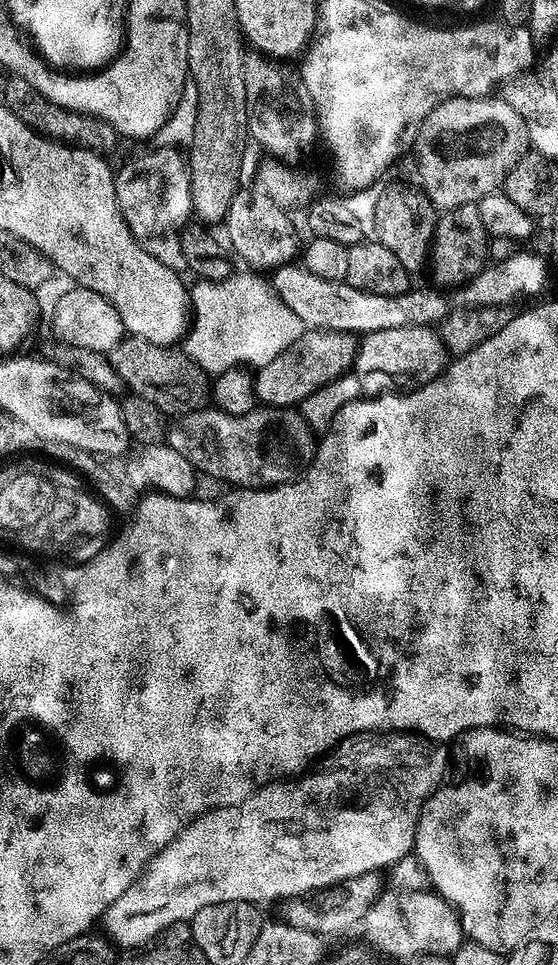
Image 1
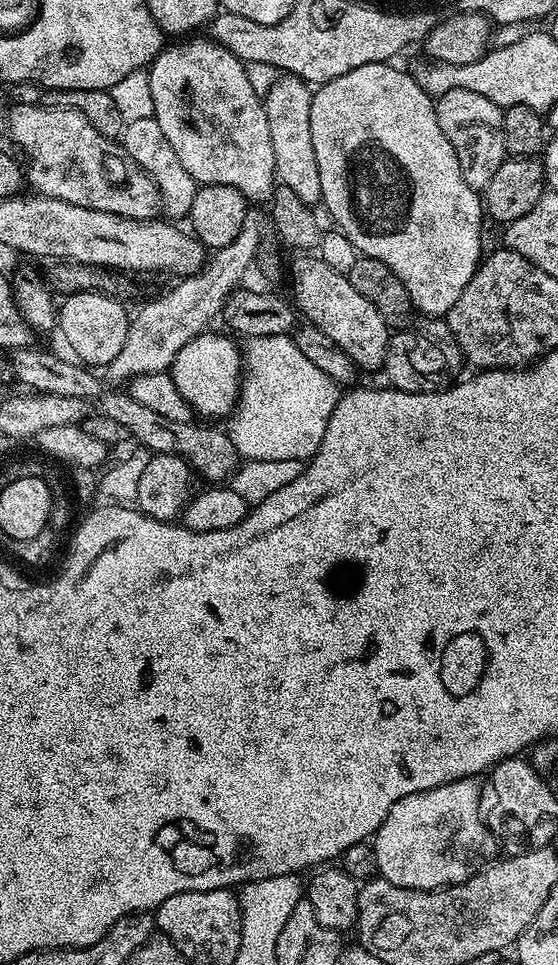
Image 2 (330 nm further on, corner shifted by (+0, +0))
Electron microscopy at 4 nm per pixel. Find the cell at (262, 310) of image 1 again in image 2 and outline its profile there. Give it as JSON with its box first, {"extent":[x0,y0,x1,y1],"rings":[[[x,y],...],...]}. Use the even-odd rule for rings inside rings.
{"extent":[230,335,337,460],"rings":[[[291,335],[253,336],[247,344],[242,352],[246,363],[242,368],[240,399],[236,401],[236,410],[230,417],[230,435],[236,452],[244,460],[311,460],[326,434],[326,422],[330,422],[330,414],[334,414],[337,384],[322,374],[322,370],[318,370],[302,350],[298,350]]]}

